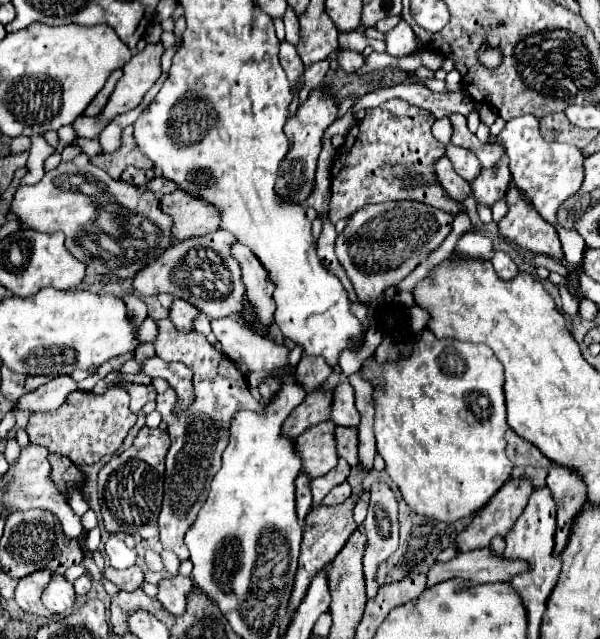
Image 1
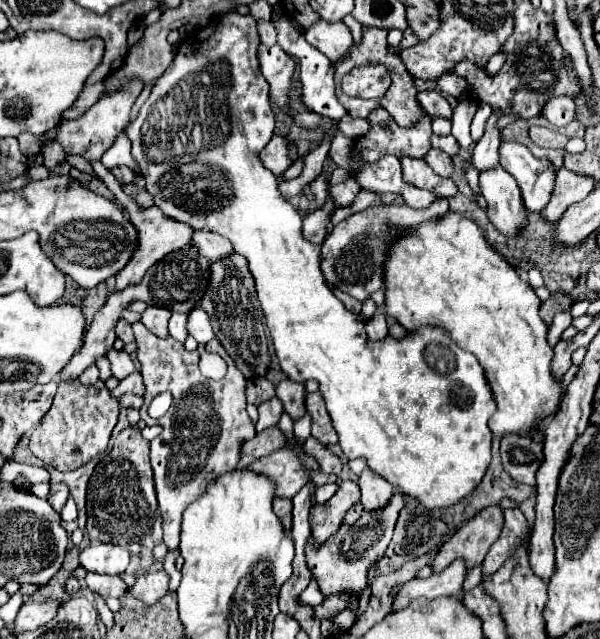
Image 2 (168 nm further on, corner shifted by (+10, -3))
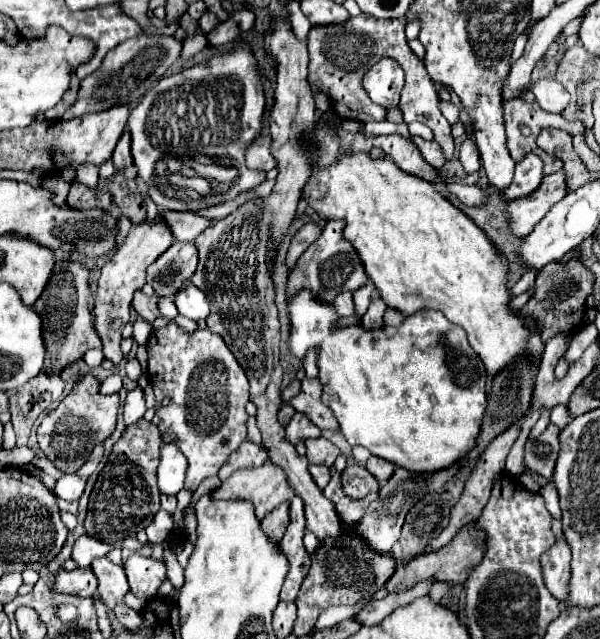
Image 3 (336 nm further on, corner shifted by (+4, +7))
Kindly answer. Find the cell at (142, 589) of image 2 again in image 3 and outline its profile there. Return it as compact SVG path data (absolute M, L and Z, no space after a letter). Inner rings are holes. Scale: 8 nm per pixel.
M132 555L124 563L124 571L130 583L130 591L140 599L150 599L158 595L160 585L166 579L166 565L160 559Z

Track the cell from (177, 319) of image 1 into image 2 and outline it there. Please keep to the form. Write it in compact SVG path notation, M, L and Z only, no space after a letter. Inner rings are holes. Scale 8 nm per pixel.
M148 307L142 315L140 321L154 331L154 335L158 337L166 337L168 335L168 319L170 319L170 311L164 307Z

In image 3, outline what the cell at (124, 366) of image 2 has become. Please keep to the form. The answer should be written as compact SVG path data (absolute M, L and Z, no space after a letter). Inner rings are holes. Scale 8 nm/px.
M156 215L154 221L144 219L142 223L132 225L132 229L126 235L126 243L118 245L112 259L102 267L92 317L94 317L94 327L104 343L102 351L106 355L106 359L110 359L114 365L120 365L124 359L120 341L122 341L122 327L130 321L132 295L134 295L134 291L142 289L142 285L146 283L148 265L152 265L174 243L174 239L176 237L172 235L172 229L160 215Z

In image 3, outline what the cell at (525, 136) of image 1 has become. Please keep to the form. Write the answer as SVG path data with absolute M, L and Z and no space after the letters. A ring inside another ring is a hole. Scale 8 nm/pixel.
M528 153L522 161L516 163L516 175L508 191L504 191L506 199L520 199L534 193L544 179L544 163L536 153Z

